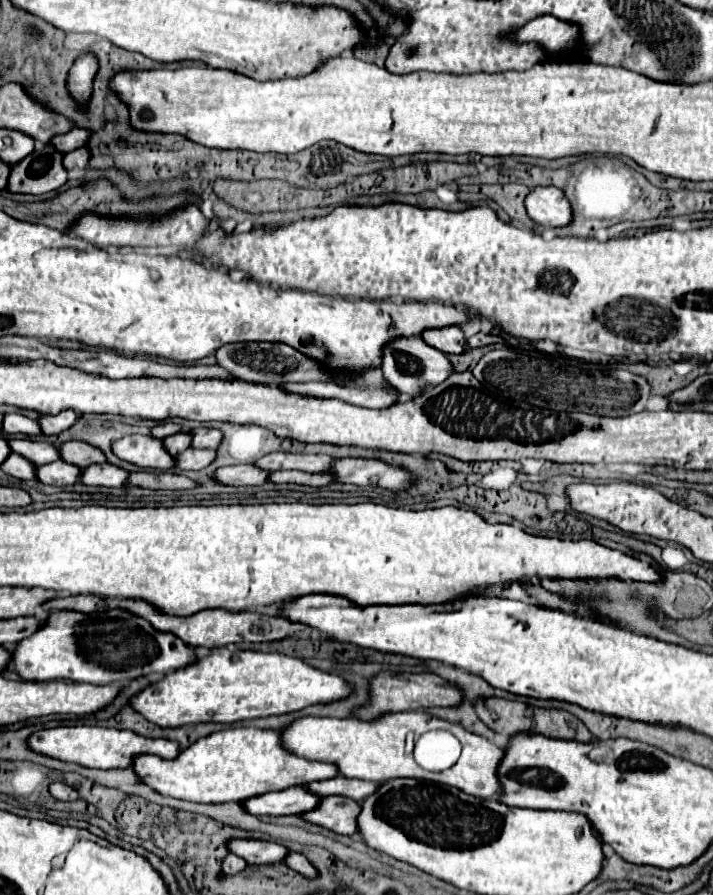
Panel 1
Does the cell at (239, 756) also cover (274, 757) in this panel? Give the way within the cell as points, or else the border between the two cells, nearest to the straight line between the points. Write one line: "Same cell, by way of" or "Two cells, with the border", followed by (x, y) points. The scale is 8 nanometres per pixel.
Same cell, by way of (257, 759)

